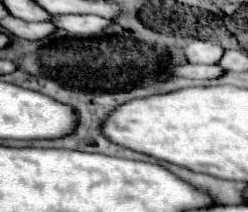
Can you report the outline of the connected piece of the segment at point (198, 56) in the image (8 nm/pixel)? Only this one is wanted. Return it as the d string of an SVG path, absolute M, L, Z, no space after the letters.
M193 41L187 49L185 55L191 63L205 63L205 65L217 65L219 59L223 57L223 49L211 41Z

